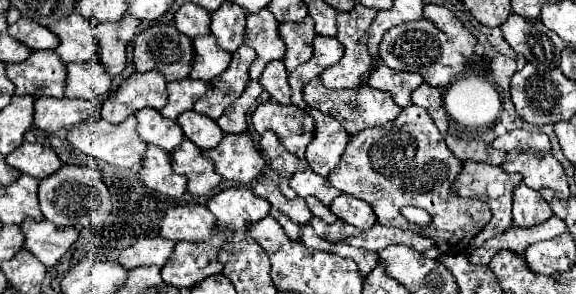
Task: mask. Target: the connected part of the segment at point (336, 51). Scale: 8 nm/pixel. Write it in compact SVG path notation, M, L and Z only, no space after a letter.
M317 36L313 40L313 58L305 64L301 64L297 70L293 70L289 74L289 84L293 90L291 96L291 104L295 104L301 110L307 110L309 106L303 102L303 88L309 80L317 78L325 68L337 64L343 56L343 44L337 38L329 38L329 36Z

